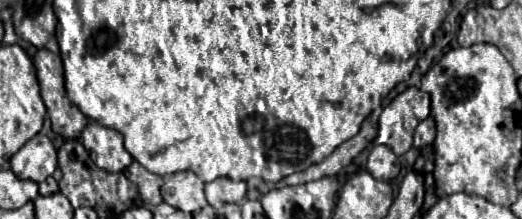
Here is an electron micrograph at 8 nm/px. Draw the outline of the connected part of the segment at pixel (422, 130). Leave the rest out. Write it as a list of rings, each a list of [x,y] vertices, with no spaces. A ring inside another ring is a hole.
[[[429,116],[427,120],[423,120],[423,122],[417,126],[413,146],[417,146],[417,148],[429,146],[429,144],[433,144],[435,136],[437,136],[437,126],[435,126],[435,120]]]

